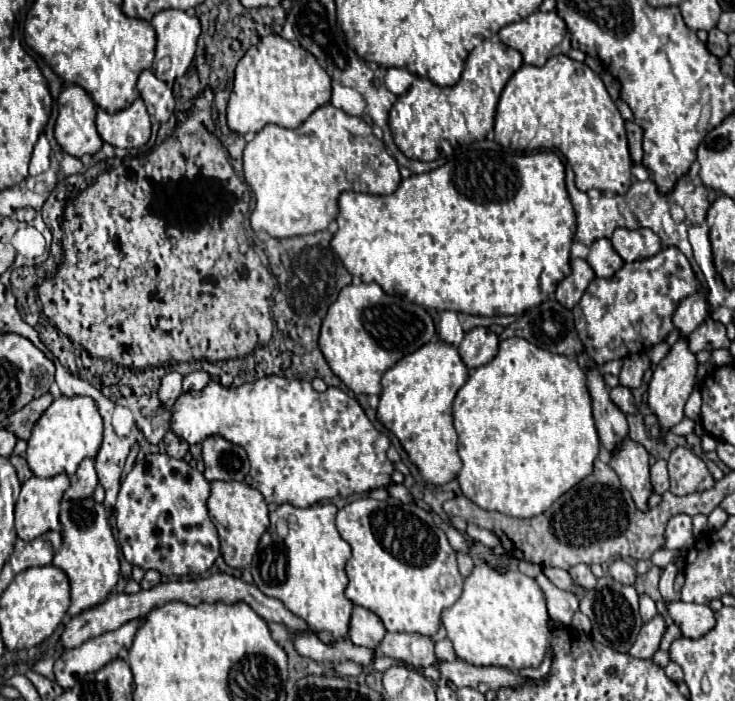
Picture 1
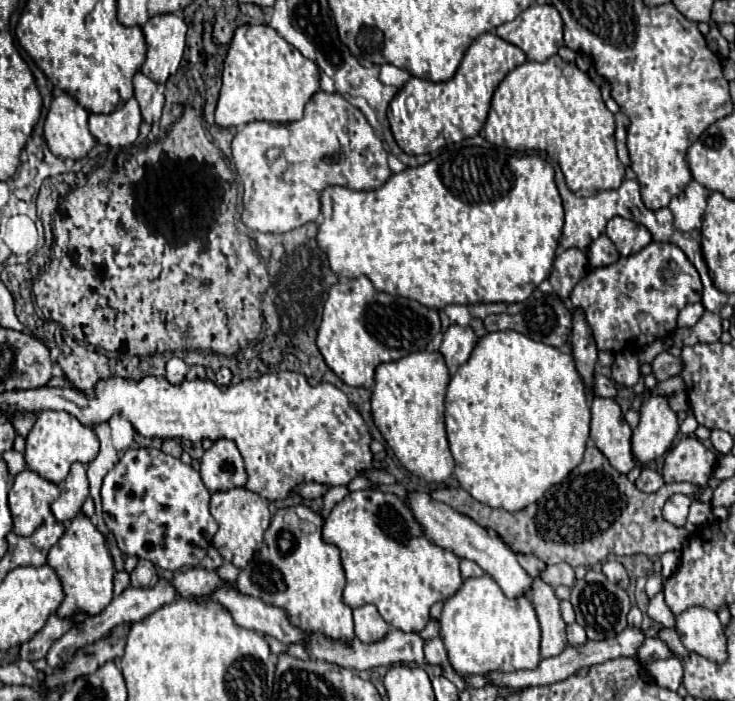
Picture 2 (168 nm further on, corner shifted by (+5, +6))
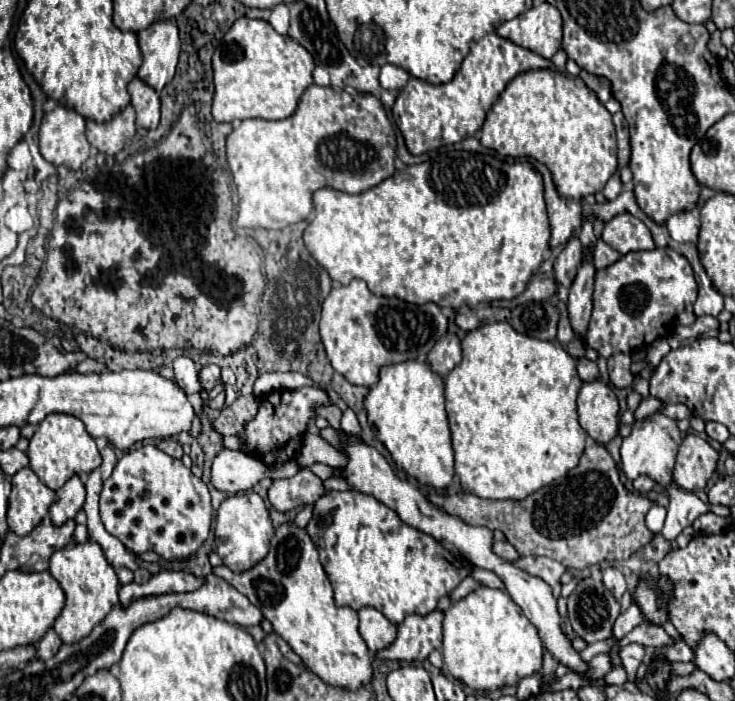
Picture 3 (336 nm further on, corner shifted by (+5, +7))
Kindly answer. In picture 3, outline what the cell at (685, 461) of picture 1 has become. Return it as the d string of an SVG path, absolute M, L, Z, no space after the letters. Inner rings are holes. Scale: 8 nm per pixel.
M689 433L679 447L673 481L685 491L705 489L717 469L717 459L719 453L705 439Z

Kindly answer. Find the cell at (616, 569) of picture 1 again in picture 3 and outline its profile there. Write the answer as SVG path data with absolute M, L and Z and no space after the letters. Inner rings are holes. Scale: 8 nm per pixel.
M607 567L607 569L603 569L603 585L605 585L617 599L621 599L621 595L627 591L625 577L623 577L623 573L621 573L619 567Z

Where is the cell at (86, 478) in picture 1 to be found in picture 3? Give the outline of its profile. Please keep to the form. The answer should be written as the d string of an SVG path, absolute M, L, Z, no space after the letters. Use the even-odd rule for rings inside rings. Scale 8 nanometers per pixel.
M75 475L61 489L57 489L55 495L57 495L57 499L51 505L49 515L55 525L63 525L67 519L73 519L77 515L77 511L83 507L85 487L83 487L81 479Z

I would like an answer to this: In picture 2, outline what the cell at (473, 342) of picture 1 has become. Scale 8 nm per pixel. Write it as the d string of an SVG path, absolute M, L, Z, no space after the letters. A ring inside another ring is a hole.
M459 324L449 326L449 330L443 334L443 344L439 352L445 356L451 374L455 374L457 368L469 360L469 354L473 352L477 340L479 338L471 326L459 326Z

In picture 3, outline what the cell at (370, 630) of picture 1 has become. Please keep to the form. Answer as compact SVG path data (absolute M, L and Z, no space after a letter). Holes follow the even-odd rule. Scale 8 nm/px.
M363 607L359 609L359 633L367 647L375 653L389 647L397 637L397 625L391 623L379 609Z

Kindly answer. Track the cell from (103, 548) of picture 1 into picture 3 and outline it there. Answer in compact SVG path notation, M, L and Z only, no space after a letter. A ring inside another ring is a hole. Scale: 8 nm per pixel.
M87 541L83 545L69 545L51 557L49 573L57 579L61 589L65 591L65 607L61 615L55 621L55 633L61 637L63 643L77 643L83 637L87 637L95 625L103 623L107 613L115 603L119 603L119 581L115 575L115 569L105 561L105 555L101 547L93 541Z

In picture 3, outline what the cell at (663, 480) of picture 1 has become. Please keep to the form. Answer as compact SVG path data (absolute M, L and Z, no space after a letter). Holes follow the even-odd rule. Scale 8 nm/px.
M641 475L641 477L637 477L637 479L633 481L633 487L635 487L635 491L637 491L637 493L647 495L647 493L655 487L655 481L653 481L653 479L649 479L649 477L645 477L645 475Z

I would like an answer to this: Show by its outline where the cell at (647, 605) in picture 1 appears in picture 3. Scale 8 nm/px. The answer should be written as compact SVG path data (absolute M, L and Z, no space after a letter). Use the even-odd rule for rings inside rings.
M631 605L627 609L627 613L621 613L613 625L613 637L615 639L621 639L625 637L631 629L635 629L641 621L641 613L637 613L637 605Z

